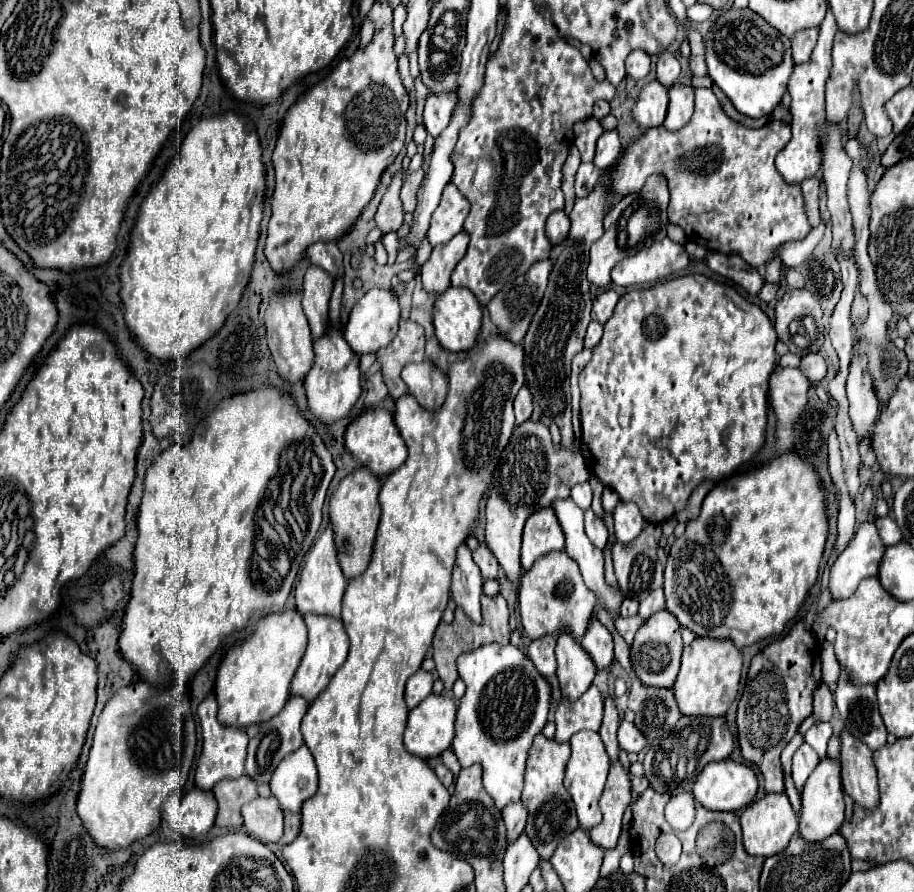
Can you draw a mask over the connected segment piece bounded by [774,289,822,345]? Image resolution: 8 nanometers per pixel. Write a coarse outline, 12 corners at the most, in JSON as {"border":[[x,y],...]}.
{"border":[[808,289],[786,291],[776,303],[778,337],[792,345],[788,325],[796,317],[822,319]]}

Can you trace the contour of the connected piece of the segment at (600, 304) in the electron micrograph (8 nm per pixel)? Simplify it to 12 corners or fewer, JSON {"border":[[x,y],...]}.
{"border":[[612,289],[600,293],[592,319],[604,325],[612,317],[620,295]]}

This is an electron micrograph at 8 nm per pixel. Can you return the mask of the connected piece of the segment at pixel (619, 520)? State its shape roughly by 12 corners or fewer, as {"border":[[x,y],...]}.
{"border":[[618,501],[612,511],[614,535],[624,545],[642,531],[636,503]]}

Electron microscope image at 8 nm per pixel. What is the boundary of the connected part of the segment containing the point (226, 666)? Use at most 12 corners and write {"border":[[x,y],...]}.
{"border":[[298,611],[272,613],[216,675],[218,721],[282,711],[306,651]]}

